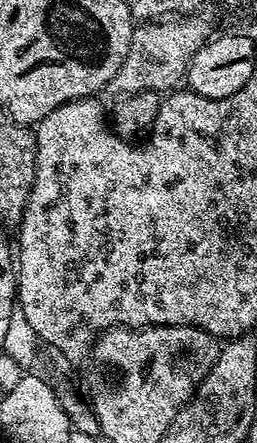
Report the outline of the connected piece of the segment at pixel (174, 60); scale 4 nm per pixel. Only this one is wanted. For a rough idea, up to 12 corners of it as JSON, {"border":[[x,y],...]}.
{"border":[[199,16],[136,25],[110,93],[174,91],[213,34]]}

